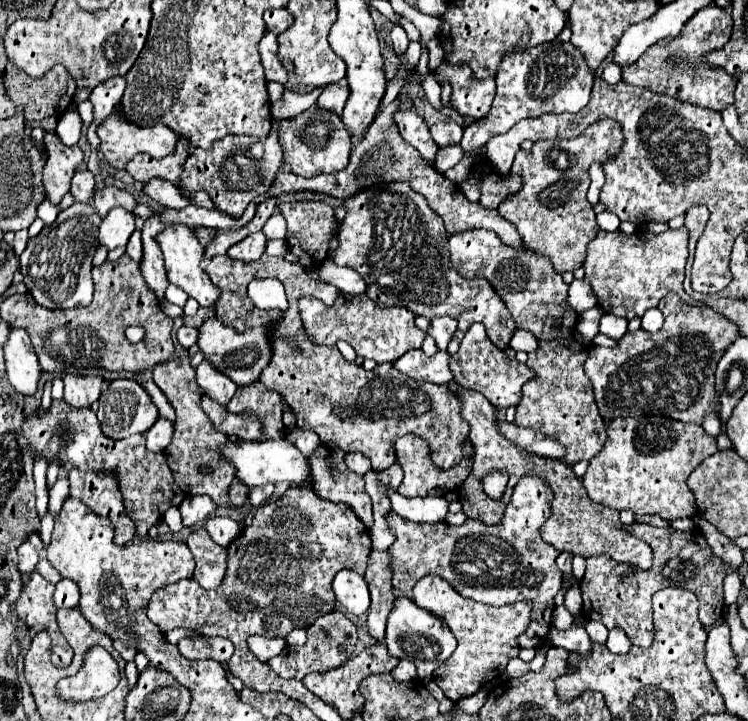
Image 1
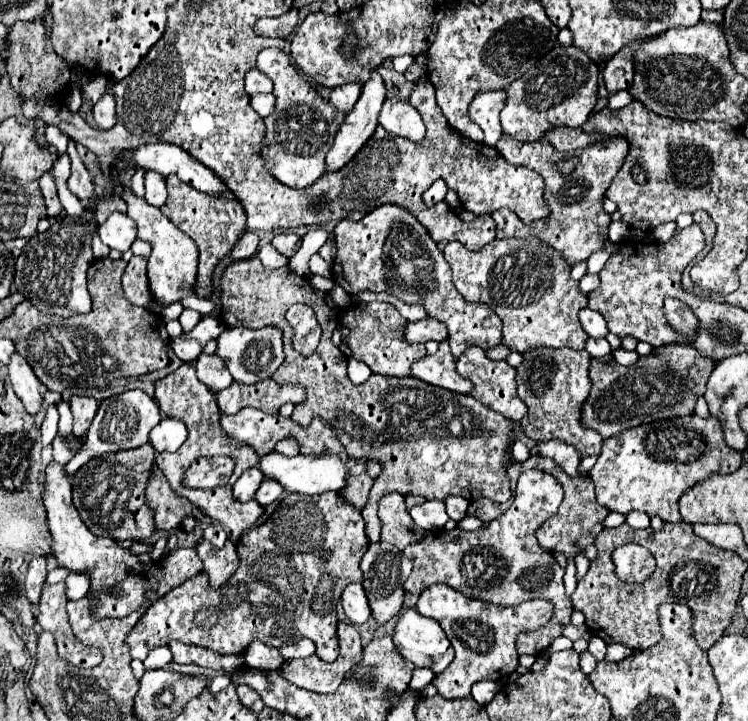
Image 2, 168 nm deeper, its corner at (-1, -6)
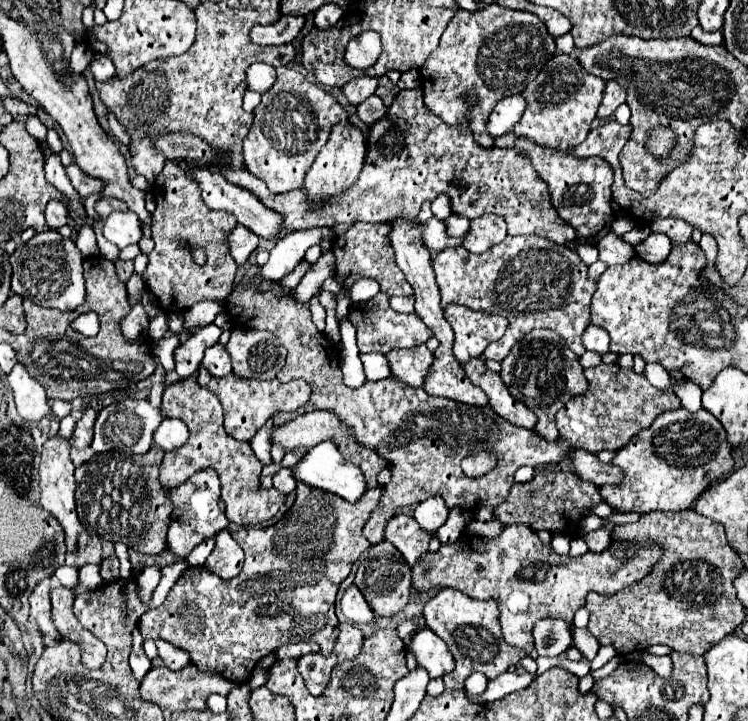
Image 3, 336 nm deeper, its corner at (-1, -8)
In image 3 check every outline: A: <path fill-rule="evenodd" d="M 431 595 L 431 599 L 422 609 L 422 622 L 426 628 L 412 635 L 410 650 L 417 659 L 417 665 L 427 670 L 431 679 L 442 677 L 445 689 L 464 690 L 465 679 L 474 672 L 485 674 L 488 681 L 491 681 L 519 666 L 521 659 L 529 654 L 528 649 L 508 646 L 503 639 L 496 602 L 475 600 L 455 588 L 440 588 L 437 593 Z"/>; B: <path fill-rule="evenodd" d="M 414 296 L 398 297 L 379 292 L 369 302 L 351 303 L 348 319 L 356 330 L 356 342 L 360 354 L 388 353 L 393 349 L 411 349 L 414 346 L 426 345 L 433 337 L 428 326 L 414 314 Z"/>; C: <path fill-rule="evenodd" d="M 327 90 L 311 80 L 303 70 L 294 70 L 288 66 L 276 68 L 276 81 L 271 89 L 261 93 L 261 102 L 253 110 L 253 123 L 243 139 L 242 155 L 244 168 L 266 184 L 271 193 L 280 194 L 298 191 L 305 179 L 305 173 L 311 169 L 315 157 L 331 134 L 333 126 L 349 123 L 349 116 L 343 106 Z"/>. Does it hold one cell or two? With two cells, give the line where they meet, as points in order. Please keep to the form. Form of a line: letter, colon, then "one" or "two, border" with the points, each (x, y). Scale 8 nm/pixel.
A: two, border (426, 627), (444, 643), (454, 662), (454, 667), (450, 672), (441, 676)
B: two, border (390, 297), (389, 305), (396, 311), (413, 313)
C: one

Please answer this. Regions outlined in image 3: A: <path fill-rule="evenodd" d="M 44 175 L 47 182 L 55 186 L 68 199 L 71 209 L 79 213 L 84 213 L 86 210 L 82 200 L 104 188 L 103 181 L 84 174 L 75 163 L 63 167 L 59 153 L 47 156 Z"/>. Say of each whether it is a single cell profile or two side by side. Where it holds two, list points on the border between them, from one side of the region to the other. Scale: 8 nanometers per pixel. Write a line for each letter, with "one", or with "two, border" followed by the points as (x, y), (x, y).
A: two, border (66, 167), (66, 176), (82, 199)

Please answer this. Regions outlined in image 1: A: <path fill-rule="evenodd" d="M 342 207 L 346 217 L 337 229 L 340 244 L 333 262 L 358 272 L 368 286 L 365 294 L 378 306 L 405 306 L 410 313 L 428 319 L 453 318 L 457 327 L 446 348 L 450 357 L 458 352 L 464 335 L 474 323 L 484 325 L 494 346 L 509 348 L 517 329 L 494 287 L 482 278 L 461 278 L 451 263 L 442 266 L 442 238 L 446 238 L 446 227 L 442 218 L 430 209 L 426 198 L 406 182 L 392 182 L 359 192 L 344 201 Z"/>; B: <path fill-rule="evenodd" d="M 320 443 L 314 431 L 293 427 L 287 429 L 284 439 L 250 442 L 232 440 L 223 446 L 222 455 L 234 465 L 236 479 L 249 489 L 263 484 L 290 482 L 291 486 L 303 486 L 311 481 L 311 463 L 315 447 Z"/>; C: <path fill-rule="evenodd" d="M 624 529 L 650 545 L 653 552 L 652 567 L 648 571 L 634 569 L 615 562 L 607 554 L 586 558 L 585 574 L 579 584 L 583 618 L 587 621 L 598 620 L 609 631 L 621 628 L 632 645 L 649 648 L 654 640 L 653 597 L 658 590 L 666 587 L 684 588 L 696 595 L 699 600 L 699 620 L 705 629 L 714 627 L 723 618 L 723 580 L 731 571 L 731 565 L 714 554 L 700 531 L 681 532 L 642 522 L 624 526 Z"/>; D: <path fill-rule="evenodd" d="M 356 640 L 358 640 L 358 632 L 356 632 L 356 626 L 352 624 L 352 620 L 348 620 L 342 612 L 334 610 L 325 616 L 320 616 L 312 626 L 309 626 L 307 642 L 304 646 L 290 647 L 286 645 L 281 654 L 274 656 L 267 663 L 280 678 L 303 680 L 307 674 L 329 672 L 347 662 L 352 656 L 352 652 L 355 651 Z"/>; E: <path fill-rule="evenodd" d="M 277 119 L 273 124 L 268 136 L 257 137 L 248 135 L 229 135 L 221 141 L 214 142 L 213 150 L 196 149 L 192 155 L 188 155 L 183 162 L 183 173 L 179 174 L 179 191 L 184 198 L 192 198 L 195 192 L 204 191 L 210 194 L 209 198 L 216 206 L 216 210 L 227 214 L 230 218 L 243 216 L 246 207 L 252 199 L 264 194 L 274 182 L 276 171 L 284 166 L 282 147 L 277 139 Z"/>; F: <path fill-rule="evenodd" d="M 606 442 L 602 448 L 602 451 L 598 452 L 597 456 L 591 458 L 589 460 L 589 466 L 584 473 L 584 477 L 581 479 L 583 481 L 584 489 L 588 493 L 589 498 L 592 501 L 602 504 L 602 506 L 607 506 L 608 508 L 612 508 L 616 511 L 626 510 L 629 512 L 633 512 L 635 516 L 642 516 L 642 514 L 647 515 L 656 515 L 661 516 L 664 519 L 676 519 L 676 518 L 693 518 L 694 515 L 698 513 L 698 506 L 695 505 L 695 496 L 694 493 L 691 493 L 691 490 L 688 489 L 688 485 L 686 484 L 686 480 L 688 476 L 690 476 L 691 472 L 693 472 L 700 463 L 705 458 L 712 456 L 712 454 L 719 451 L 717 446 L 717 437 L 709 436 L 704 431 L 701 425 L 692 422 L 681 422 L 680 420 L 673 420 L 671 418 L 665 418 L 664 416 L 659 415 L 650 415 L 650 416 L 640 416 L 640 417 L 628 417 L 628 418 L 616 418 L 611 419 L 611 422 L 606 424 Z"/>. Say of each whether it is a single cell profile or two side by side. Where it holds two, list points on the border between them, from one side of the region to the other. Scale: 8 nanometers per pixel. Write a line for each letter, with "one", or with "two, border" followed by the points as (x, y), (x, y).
A: one
B: two, border (284, 439), (292, 442), (311, 459)
C: one
D: one
E: one
F: one

